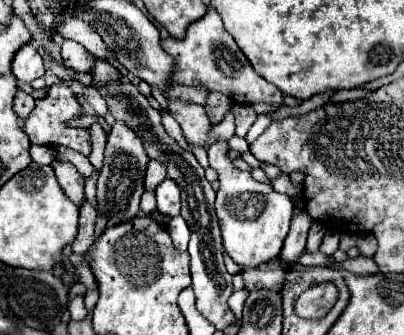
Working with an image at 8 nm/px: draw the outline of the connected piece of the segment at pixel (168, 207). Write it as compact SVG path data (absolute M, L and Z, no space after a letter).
M165 178L157 190L157 210L167 214L167 216L177 216L179 214L179 206L181 206L181 200L179 200L179 186L171 180L171 178Z

